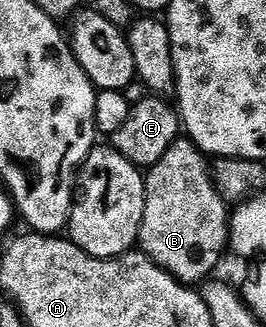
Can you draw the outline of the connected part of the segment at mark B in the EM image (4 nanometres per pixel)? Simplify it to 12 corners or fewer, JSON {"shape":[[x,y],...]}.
{"shape":[[180,138],[145,178],[141,251],[187,286],[228,248],[227,201]]}

